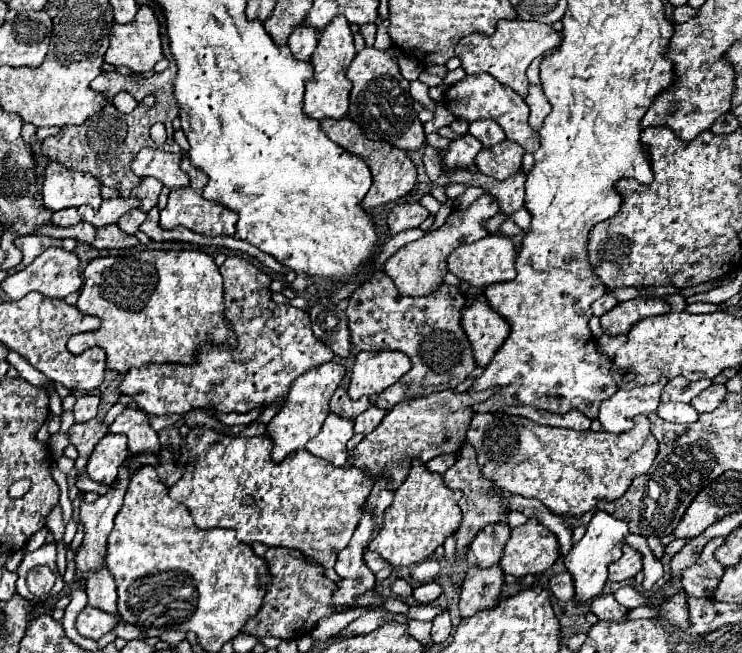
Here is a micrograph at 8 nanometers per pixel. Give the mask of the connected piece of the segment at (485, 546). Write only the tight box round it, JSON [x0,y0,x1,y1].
[470,522,510,568]

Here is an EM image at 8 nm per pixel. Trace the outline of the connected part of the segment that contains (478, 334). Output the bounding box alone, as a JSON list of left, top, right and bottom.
[462,300,510,366]

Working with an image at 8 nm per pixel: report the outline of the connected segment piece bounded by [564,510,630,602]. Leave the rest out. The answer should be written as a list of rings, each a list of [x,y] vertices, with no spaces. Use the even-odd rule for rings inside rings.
[[[602,510],[594,512],[594,518],[590,520],[590,524],[586,528],[584,538],[576,546],[572,546],[572,550],[564,558],[568,572],[574,576],[574,586],[576,586],[574,600],[576,602],[588,602],[602,592],[602,588],[606,584],[606,576],[608,576],[608,564],[622,556],[622,548],[626,544],[624,538],[628,534],[630,534],[628,520],[618,520]]]

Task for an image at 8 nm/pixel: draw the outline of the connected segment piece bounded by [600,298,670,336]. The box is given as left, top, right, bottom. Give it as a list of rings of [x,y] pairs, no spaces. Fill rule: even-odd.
[[[634,298],[634,300],[628,300],[628,302],[620,302],[610,312],[602,314],[600,324],[604,328],[604,334],[620,336],[620,334],[628,334],[628,330],[636,322],[640,322],[642,318],[660,316],[660,314],[666,314],[666,312],[670,312],[670,306],[668,306],[668,302],[664,302],[660,298],[656,298],[656,300]]]

